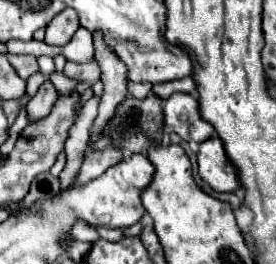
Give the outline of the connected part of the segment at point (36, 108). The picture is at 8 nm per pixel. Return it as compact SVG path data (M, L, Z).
M47 79L47 81L39 87L39 91L31 97L31 101L27 103L29 121L35 121L35 119L45 117L45 115L51 111L55 99L57 99L57 89L55 89L53 83Z

